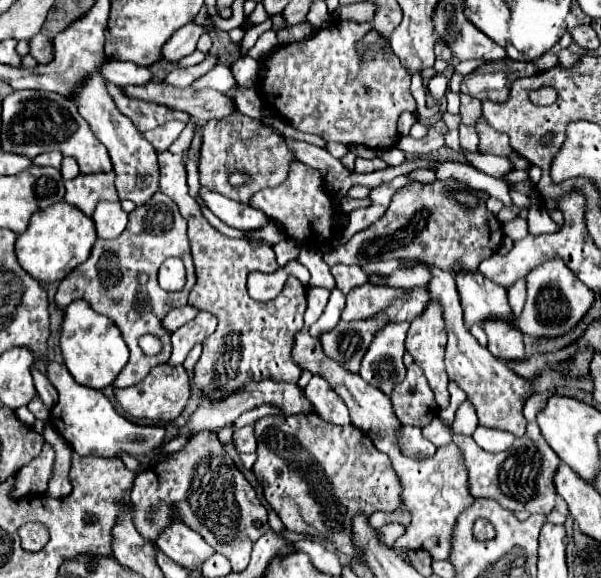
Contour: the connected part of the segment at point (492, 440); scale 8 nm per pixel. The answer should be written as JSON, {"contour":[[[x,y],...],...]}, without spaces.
{"contour":[[[477,426],[477,430],[473,432],[473,440],[487,452],[503,452],[513,444],[515,436],[503,430],[491,430],[485,426]]]}

